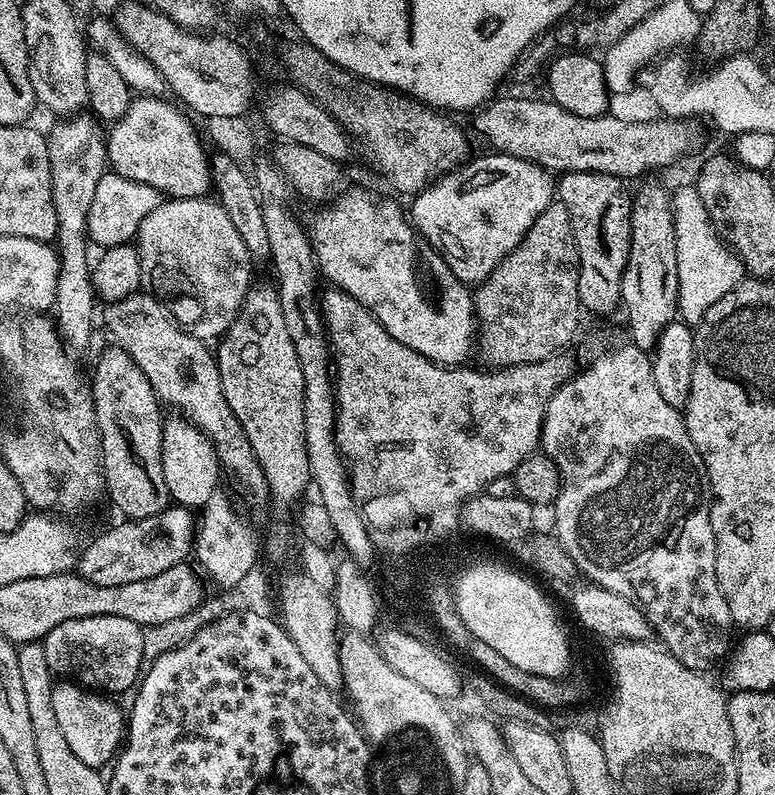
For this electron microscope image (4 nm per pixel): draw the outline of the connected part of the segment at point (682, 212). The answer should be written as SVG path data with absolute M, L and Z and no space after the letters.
M688 186L672 192L672 213L680 283L678 316L683 323L695 326L700 323L706 310L714 306L714 302L730 294L730 290L734 290L734 286L738 286L741 280L745 279L746 273L735 252L720 239L695 187Z

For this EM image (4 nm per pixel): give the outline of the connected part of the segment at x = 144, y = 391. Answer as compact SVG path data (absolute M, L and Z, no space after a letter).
M111 346L96 360L96 369L90 376L90 385L92 389L92 400L97 412L97 430L100 431L101 440L101 462L103 464L104 475L104 491L107 499L112 499L112 504L121 512L121 517L130 520L141 520L142 518L150 518L154 514L158 514L162 509L169 507L170 497L168 495L168 487L166 486L166 478L162 474L162 434L164 433L162 427L162 405L157 400L154 390L150 386L150 382L142 374L142 370L138 370L138 366L134 362L134 358L130 358L130 354L126 354L126 350L122 350L119 346Z

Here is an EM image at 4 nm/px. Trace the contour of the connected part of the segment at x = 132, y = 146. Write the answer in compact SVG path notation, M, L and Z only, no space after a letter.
M137 95L126 114L111 125L112 133L109 131L106 136L111 171L154 186L154 190L168 198L207 197L213 187L209 153L204 153L204 144L195 126L187 120L189 117L175 103L166 101L158 96Z

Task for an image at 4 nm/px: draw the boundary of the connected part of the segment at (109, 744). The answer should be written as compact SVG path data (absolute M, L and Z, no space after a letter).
M72 682L57 683L52 689L51 698L58 726L61 727L70 750L91 768L102 768L105 763L106 766L115 757L124 740L126 720L123 711L120 712L110 701L113 699Z

